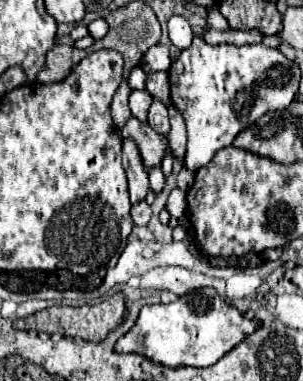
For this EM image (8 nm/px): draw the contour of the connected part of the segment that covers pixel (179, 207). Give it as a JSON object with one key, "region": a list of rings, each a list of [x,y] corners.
{"region":[[[175,188],[171,194],[169,194],[169,200],[167,200],[167,206],[171,216],[175,218],[183,218],[185,216],[185,210],[187,210],[187,200],[183,200],[183,192],[179,188]]]}

